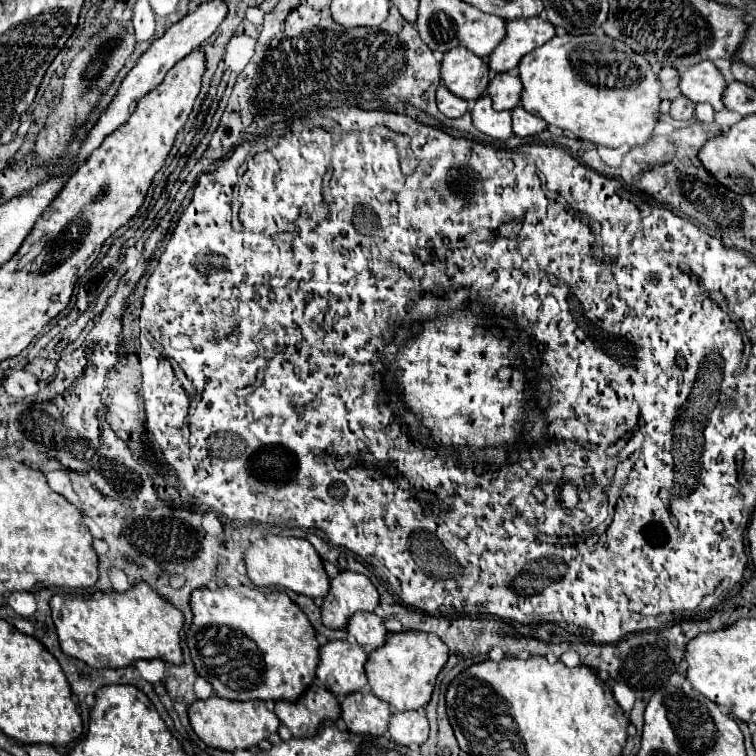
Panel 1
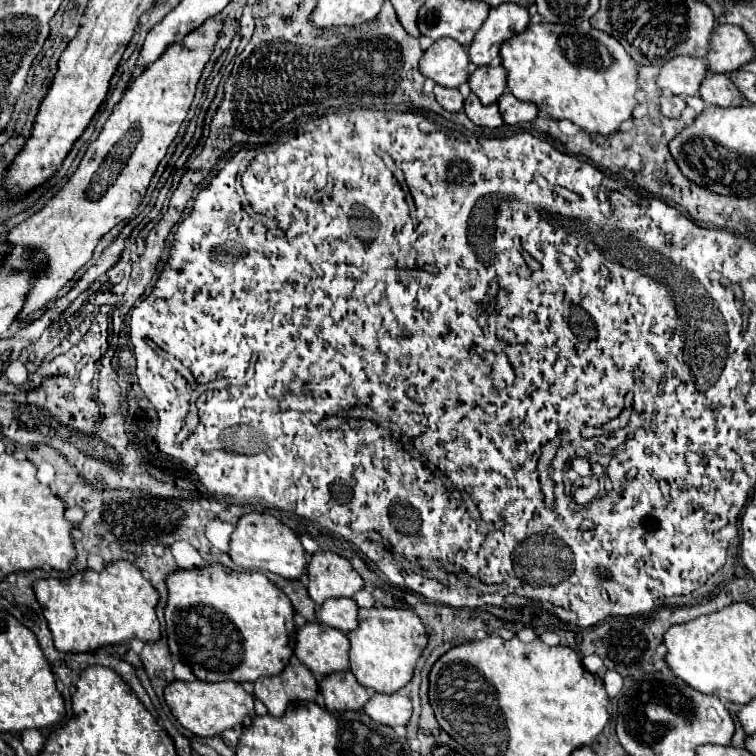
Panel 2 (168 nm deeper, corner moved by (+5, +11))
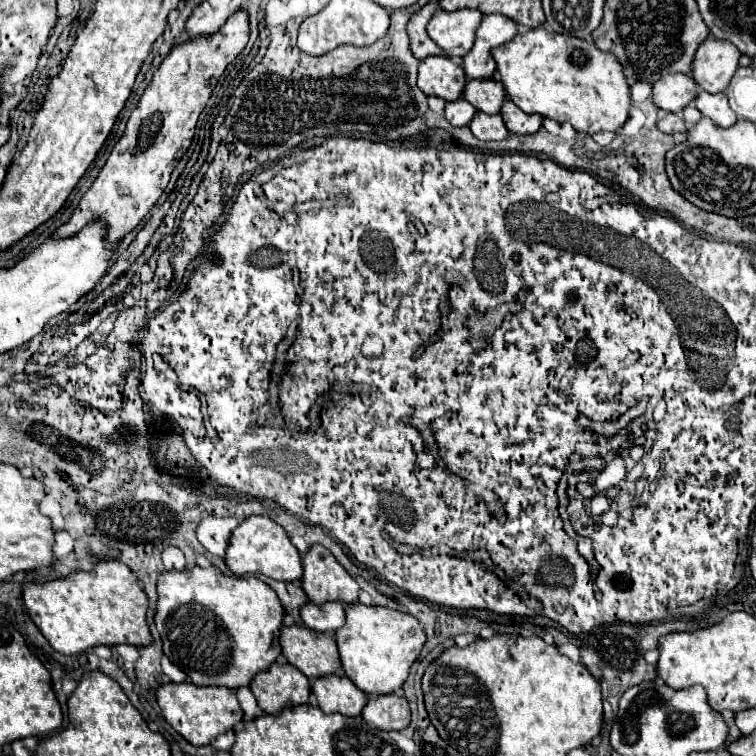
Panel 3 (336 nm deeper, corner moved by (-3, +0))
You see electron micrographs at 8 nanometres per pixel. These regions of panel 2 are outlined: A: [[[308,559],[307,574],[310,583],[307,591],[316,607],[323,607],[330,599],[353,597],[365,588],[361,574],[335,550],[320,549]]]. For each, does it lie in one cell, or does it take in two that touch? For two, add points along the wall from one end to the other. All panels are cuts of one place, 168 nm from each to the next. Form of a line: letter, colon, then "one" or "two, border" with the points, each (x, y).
A: one

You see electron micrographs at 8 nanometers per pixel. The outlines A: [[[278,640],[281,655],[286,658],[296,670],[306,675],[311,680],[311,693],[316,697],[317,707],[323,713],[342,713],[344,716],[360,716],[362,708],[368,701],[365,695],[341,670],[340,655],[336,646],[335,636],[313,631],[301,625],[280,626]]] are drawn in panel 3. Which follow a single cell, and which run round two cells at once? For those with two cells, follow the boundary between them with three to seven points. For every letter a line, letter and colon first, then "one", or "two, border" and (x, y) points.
A: two, border (340, 670), (318, 676), (312, 681)

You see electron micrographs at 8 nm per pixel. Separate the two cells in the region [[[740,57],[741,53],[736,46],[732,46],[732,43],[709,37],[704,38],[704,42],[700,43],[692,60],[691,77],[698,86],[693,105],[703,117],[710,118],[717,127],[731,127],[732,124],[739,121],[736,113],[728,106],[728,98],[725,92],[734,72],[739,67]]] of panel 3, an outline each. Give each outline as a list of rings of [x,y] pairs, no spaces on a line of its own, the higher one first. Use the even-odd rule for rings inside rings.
[[[704,38],[696,50],[691,66],[691,77],[707,93],[726,92],[734,72],[739,67],[741,53],[732,43],[715,38]]]
[[[698,88],[693,105],[703,117],[710,118],[717,127],[731,127],[732,124],[739,121],[736,113],[728,106],[728,98],[725,92],[713,94]]]

